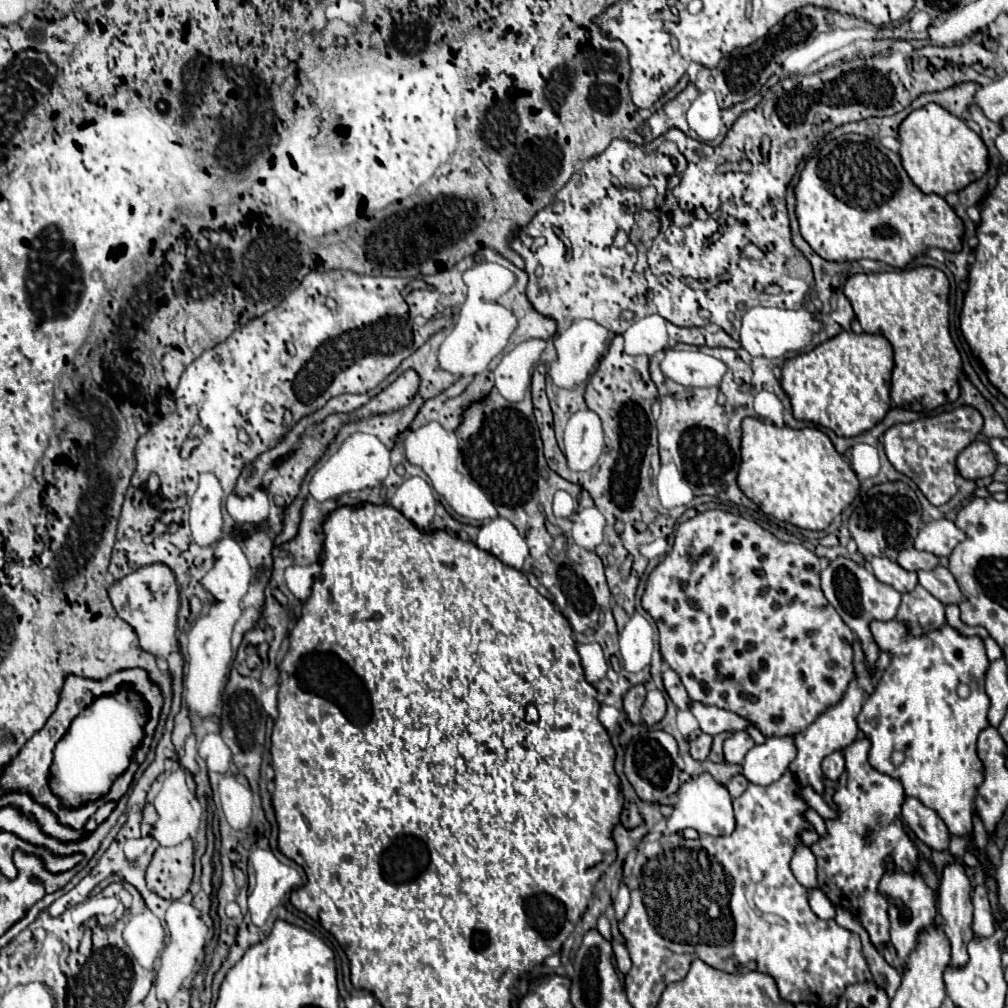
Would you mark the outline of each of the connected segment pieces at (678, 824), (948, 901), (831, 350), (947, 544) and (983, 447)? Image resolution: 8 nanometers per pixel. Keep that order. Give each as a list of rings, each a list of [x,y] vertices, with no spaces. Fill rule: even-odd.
[[[699,774],[697,778],[683,782],[681,790],[677,792],[677,802],[673,804],[673,812],[667,818],[667,830],[663,834],[677,834],[685,828],[695,828],[699,834],[711,834],[711,836],[731,834],[735,830],[731,794],[723,784],[715,782],[711,774]]]
[[[951,862],[943,868],[939,886],[939,912],[941,924],[951,942],[951,964],[967,962],[967,940],[973,930],[973,904],[971,904],[971,882],[961,862]]]
[[[841,332],[811,352],[789,358],[781,370],[781,388],[789,396],[797,420],[821,424],[839,436],[857,436],[873,428],[891,408],[891,370],[893,348],[887,338]]]
[[[947,518],[933,520],[919,530],[915,548],[931,552],[935,556],[949,556],[953,548],[965,540],[965,534]]]
[[[975,440],[971,442],[957,460],[957,468],[959,474],[963,478],[987,478],[993,476],[993,472],[997,470],[999,462],[989,446],[987,440]]]

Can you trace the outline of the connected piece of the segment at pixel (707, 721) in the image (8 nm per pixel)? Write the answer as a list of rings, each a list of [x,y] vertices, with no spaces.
[[[691,702],[689,710],[697,718],[699,728],[705,734],[711,734],[711,736],[727,732],[727,730],[745,730],[749,726],[749,722],[743,720],[741,716],[737,716],[737,714],[733,714],[729,710],[717,708],[717,706],[707,706],[707,704],[701,704],[701,702]]]

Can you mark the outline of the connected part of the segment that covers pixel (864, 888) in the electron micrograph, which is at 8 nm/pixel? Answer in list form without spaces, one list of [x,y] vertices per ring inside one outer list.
[[[867,738],[855,740],[843,750],[847,784],[839,784],[833,800],[839,806],[837,820],[827,820],[827,836],[813,844],[811,852],[817,858],[819,888],[829,896],[835,906],[847,908],[869,932],[873,946],[879,950],[889,942],[889,920],[887,920],[887,898],[877,892],[879,880],[883,876],[883,858],[893,854],[895,868],[903,872],[917,870],[917,848],[903,828],[893,828],[901,824],[901,804],[905,792],[899,780],[871,768],[867,752],[871,742]]]

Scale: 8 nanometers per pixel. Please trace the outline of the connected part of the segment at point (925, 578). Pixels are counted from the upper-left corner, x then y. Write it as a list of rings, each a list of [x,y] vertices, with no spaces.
[[[935,566],[933,570],[919,570],[919,584],[939,598],[943,604],[959,604],[963,594],[953,578],[953,574],[945,566]]]

